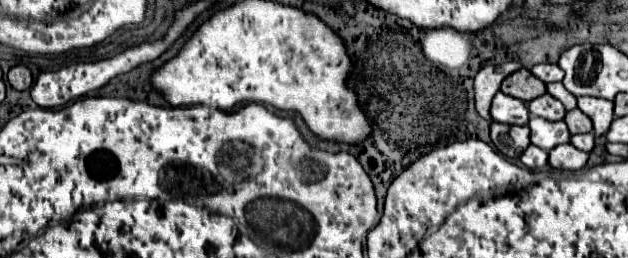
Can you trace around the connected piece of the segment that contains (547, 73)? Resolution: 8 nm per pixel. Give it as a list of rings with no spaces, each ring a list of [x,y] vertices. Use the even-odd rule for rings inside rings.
[[[535,64],[535,66],[531,68],[531,72],[533,72],[539,80],[543,80],[545,84],[563,80],[563,70],[561,70],[557,64]]]

